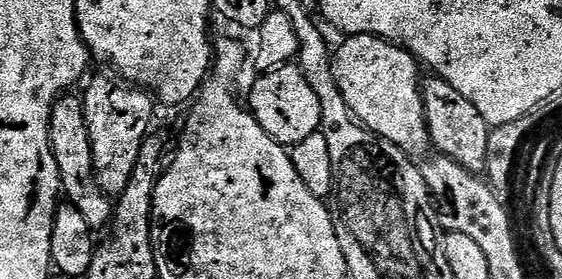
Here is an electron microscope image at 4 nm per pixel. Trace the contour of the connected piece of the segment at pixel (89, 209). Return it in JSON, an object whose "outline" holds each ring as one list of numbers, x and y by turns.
{"outline":[[65,95,56,100,50,117,50,143,54,151,54,159,60,172,60,187,63,196,78,211,82,211,82,219,94,231,107,226,114,216,114,201,105,193,96,178,94,167,94,151,90,143,90,131,86,127,86,111,83,100,76,95]]}

